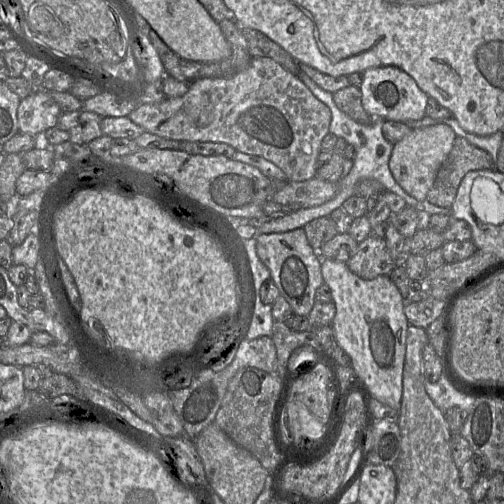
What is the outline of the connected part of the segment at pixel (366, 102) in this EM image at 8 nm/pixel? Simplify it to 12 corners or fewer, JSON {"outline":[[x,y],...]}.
{"outline":[[396,66],[367,69],[362,105],[374,119],[426,116],[428,95]]}

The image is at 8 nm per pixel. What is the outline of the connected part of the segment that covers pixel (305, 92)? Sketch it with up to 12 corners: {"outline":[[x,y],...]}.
{"outline":[[265,57],[128,117],[315,177],[330,109]]}

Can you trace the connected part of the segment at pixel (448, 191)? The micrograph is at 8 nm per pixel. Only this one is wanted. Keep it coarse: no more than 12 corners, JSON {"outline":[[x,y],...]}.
{"outline":[[456,136],[427,200],[451,208],[466,173],[495,168],[485,150]]}

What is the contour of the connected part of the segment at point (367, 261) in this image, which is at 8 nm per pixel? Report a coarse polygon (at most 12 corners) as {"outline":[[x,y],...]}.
{"outline":[[371,234],[346,264],[370,280],[402,262],[392,258],[385,237]]}

